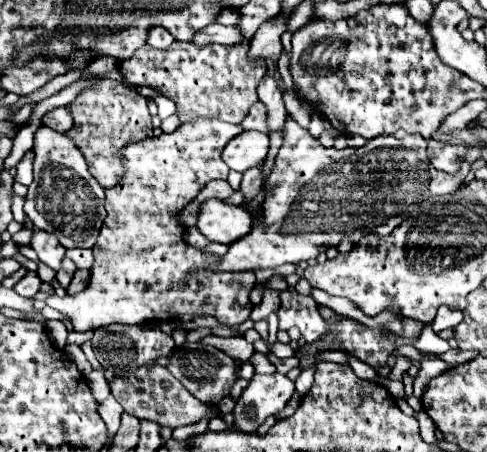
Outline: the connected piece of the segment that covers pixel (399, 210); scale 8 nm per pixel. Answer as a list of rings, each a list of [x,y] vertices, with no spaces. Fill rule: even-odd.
[[[288,120],[284,144],[264,186],[264,200],[260,210],[252,214],[252,230],[228,244],[228,252],[210,270],[278,268],[286,262],[312,260],[344,238],[352,242],[366,234],[384,238],[426,198],[460,190],[468,170],[470,166],[462,166],[456,174],[438,172],[428,162],[426,140],[406,130],[384,138],[376,136],[362,148],[336,150],[324,148],[308,130]]]

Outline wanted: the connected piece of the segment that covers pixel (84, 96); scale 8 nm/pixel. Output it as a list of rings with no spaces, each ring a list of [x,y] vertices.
[[[102,80],[94,88],[84,90],[70,104],[70,112],[74,118],[74,126],[66,134],[74,140],[74,144],[84,154],[88,170],[98,180],[98,184],[102,188],[114,188],[124,176],[120,150],[128,144],[152,136],[146,98],[134,90],[128,90],[122,82]]]

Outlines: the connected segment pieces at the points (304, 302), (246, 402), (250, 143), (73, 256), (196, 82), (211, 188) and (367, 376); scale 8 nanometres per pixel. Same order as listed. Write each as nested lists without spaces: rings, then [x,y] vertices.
[[[298,292],[280,294],[280,308],[276,314],[280,320],[280,330],[298,328],[306,342],[314,342],[326,330],[318,304],[310,296],[302,296]]]
[[[274,372],[274,374],[268,374],[268,376],[260,376],[260,374],[254,374],[248,388],[240,394],[238,402],[236,402],[236,408],[232,412],[234,416],[234,430],[240,430],[240,432],[246,432],[246,434],[252,434],[260,428],[260,424],[268,418],[268,416],[274,416],[278,414],[286,402],[290,400],[294,392],[294,382],[288,380],[284,374],[280,372]]]
[[[244,130],[236,138],[232,138],[224,152],[222,160],[236,172],[246,172],[252,166],[258,166],[268,154],[268,134],[260,134],[256,130]]]
[[[70,248],[70,250],[66,250],[66,256],[70,260],[74,260],[76,268],[86,268],[86,270],[92,268],[94,256],[92,256],[92,250],[90,248]]]
[[[174,42],[166,50],[156,50],[144,44],[132,58],[120,64],[120,72],[128,82],[158,88],[164,96],[174,100],[180,122],[208,118],[240,124],[252,104],[258,102],[256,88],[264,76],[264,60],[248,62],[246,52],[248,46],[196,46]]]
[[[212,180],[198,196],[202,196],[202,200],[208,200],[208,198],[218,198],[218,200],[224,200],[228,196],[232,196],[232,186],[226,182],[226,180]]]
[[[347,355],[347,361],[348,361],[348,365],[354,370],[355,374],[360,379],[373,381],[373,379],[376,378],[377,376],[376,371],[368,364],[350,355]]]

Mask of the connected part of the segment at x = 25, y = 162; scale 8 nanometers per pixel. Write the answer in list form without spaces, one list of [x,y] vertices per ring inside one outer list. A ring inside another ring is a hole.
[[[28,150],[24,154],[24,158],[18,162],[18,172],[14,176],[14,182],[20,182],[20,184],[32,184],[32,162],[34,162],[34,154],[32,150]]]

